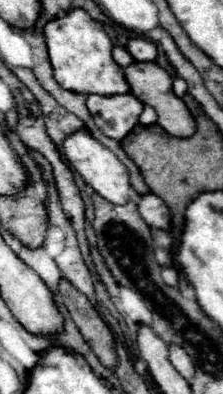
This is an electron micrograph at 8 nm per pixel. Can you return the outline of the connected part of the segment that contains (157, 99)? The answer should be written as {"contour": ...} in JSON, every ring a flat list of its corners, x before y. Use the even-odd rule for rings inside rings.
{"contour":[[133,62,131,66,127,66,125,70,125,78,131,86,131,92,147,106,153,106,157,110,157,124,161,128,165,128,171,136,177,136,177,138,189,138,197,126,195,126,195,120,191,116,191,112,187,110,185,102,181,98,177,98,173,94,173,78,167,70,163,70,161,66,157,66,155,62]]}

